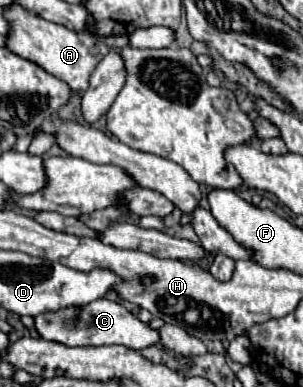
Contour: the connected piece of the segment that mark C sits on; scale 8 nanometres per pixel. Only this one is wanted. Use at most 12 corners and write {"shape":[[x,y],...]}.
{"shape":[[97,299],[35,317],[47,341],[145,349],[159,333]]}

